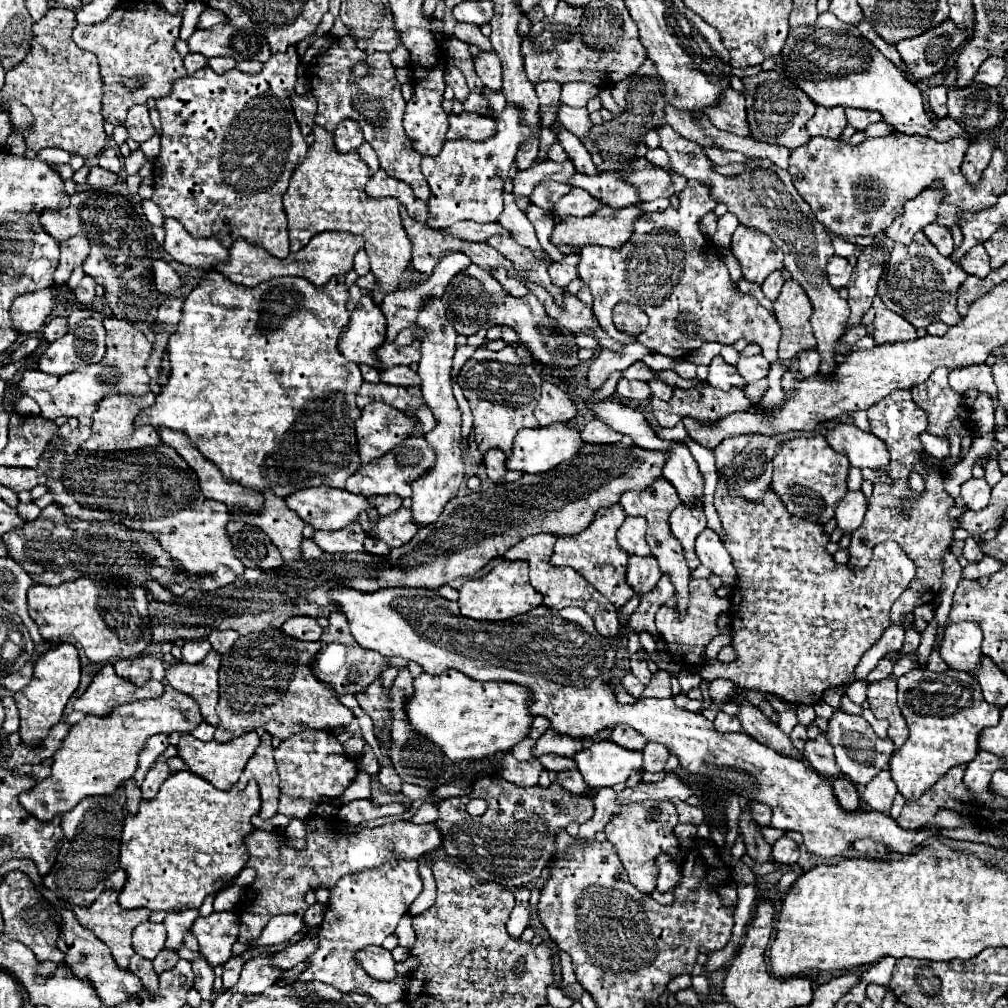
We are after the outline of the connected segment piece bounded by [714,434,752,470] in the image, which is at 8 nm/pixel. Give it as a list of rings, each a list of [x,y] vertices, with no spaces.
[[[734,436],[734,438],[726,438],[722,444],[716,446],[714,454],[716,454],[716,468],[720,470],[722,466],[726,466],[726,462],[732,462],[732,458],[744,450],[744,446],[750,442],[752,436]]]

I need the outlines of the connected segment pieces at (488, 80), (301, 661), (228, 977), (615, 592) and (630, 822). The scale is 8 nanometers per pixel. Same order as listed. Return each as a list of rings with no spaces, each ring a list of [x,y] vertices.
[[[494,50],[480,52],[474,58],[474,66],[476,66],[476,72],[482,78],[484,86],[488,86],[492,90],[502,88],[502,66],[500,66],[500,58]]]
[[[266,630],[266,634],[250,634],[240,636],[230,652],[222,656],[220,664],[220,702],[216,712],[220,716],[220,724],[216,726],[214,740],[216,742],[230,742],[254,728],[264,728],[268,734],[286,740],[290,734],[304,732],[304,730],[326,730],[332,732],[334,728],[348,726],[354,718],[352,710],[336,700],[336,696],[320,682],[310,670],[310,660],[320,652],[322,642],[300,642],[294,640],[282,630]]]
[[[230,958],[226,962],[224,968],[224,974],[222,974],[222,980],[226,982],[226,988],[232,988],[236,982],[238,982],[238,976],[240,976],[240,970],[242,970],[242,964],[244,960],[242,958]]]
[[[618,504],[610,506],[606,510],[598,510],[598,514],[594,516],[594,522],[586,530],[582,530],[580,534],[558,536],[556,544],[554,544],[554,554],[550,558],[550,562],[554,566],[570,566],[570,568],[578,570],[582,576],[586,576],[586,580],[602,596],[606,596],[616,608],[624,606],[634,596],[634,590],[626,584],[628,554],[622,552],[616,542],[616,532],[622,526],[624,518],[626,518],[626,514]]]
[[[670,800],[662,802],[640,802],[640,804],[622,804],[620,812],[610,818],[604,828],[606,838],[618,850],[622,864],[630,876],[630,882],[644,894],[650,894],[656,888],[656,868],[654,858],[660,852],[668,852],[670,856],[678,856],[678,840],[674,838],[672,828],[678,824],[678,812]]]

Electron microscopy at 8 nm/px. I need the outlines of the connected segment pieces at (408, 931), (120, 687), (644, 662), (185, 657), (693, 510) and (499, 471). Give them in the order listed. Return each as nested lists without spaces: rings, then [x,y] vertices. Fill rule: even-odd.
[[[406,913],[400,919],[396,927],[395,934],[398,936],[399,945],[411,949],[415,943],[415,932],[412,927],[412,915]]]
[[[106,664],[90,682],[86,692],[74,700],[74,710],[92,714],[92,716],[110,716],[114,708],[146,700],[146,698],[160,698],[164,694],[164,686],[160,682],[146,682],[144,686],[132,686],[124,678],[116,676],[114,666]]]
[[[638,650],[630,656],[630,670],[634,676],[638,676],[640,682],[650,682],[652,678],[652,672],[648,668],[648,656],[646,656],[646,650]]]
[[[206,638],[198,640],[198,642],[186,642],[182,648],[182,662],[198,664],[208,656],[210,650],[212,650],[212,644]]]
[[[680,502],[670,514],[670,530],[684,546],[684,554],[690,570],[700,566],[698,556],[694,552],[694,542],[704,528],[706,528],[706,516],[704,516],[702,502],[694,502],[694,504]]]
[[[490,450],[490,454],[484,456],[484,464],[488,468],[488,478],[494,484],[502,484],[504,476],[508,472],[508,468],[506,468],[506,456],[500,450]]]

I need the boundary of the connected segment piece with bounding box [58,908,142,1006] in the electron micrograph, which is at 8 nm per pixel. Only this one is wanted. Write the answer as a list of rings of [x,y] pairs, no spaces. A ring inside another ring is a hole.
[[[58,908],[58,914],[62,914],[62,920],[64,920],[62,938],[58,940],[58,948],[62,952],[66,952],[66,964],[72,966],[74,976],[80,978],[80,980],[88,980],[106,1006],[118,1006],[122,1002],[128,1002],[130,998],[136,998],[138,992],[142,990],[142,982],[138,982],[138,978],[134,974],[130,974],[128,970],[120,970],[116,966],[116,962],[114,962],[108,946],[102,944],[102,940],[96,938],[88,928],[84,928],[76,920],[76,916],[74,916],[72,910],[60,910]],[[80,954],[86,956],[84,962],[80,962]]]

